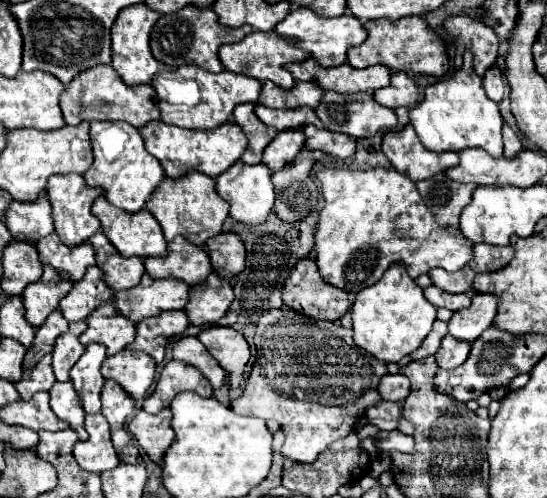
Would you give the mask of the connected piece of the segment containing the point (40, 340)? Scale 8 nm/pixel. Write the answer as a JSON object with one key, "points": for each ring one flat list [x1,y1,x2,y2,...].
{"points":[[54,310,54,312,48,316,48,320,36,330,34,344,32,344,32,348,30,348,30,350,36,354,36,362,38,362,42,356,46,356,46,354,52,352,54,340,56,340,60,334,64,334,66,330,68,330,68,320,62,316,60,310]]}

